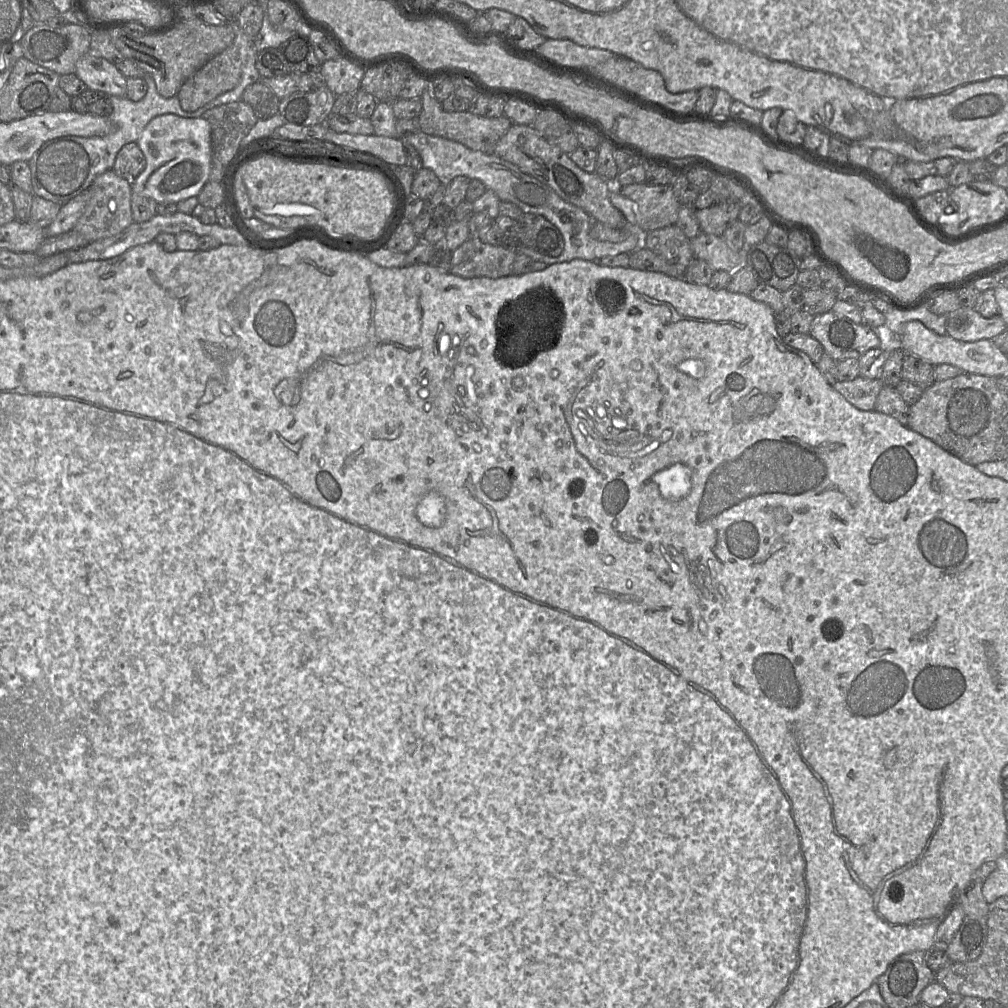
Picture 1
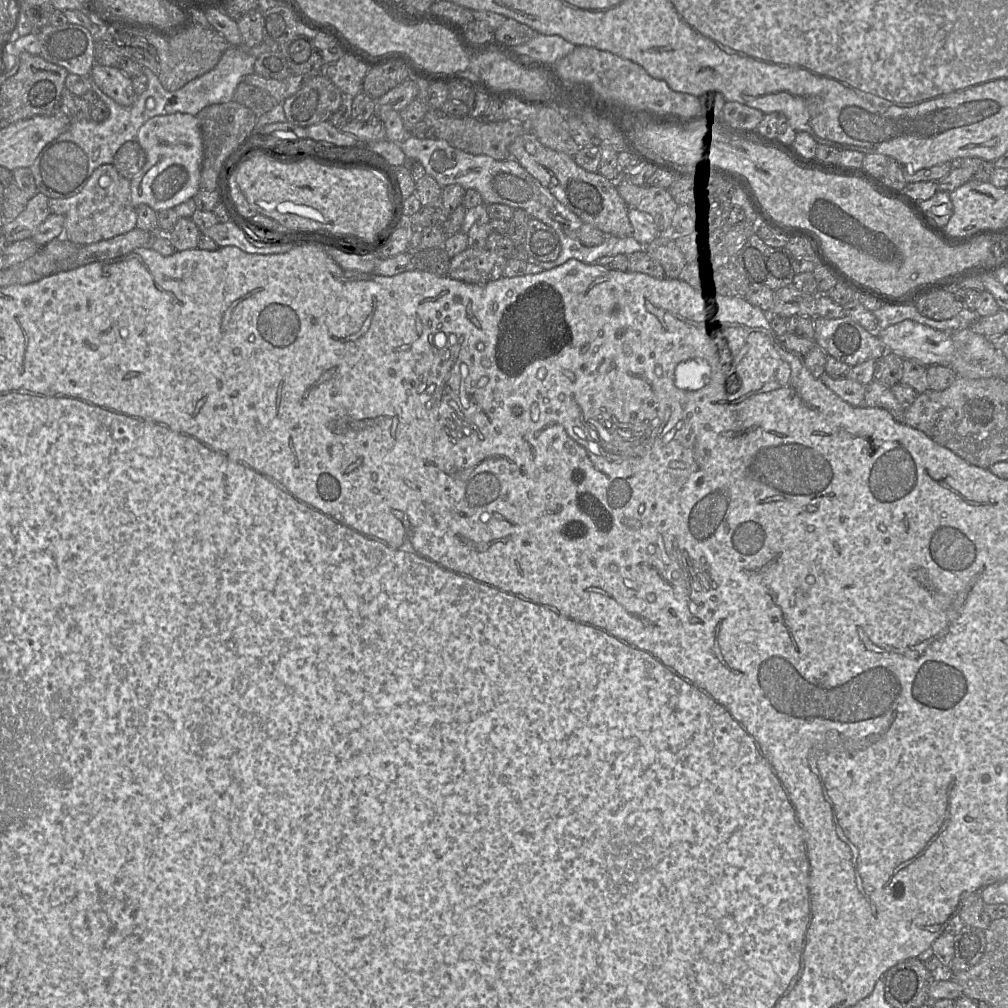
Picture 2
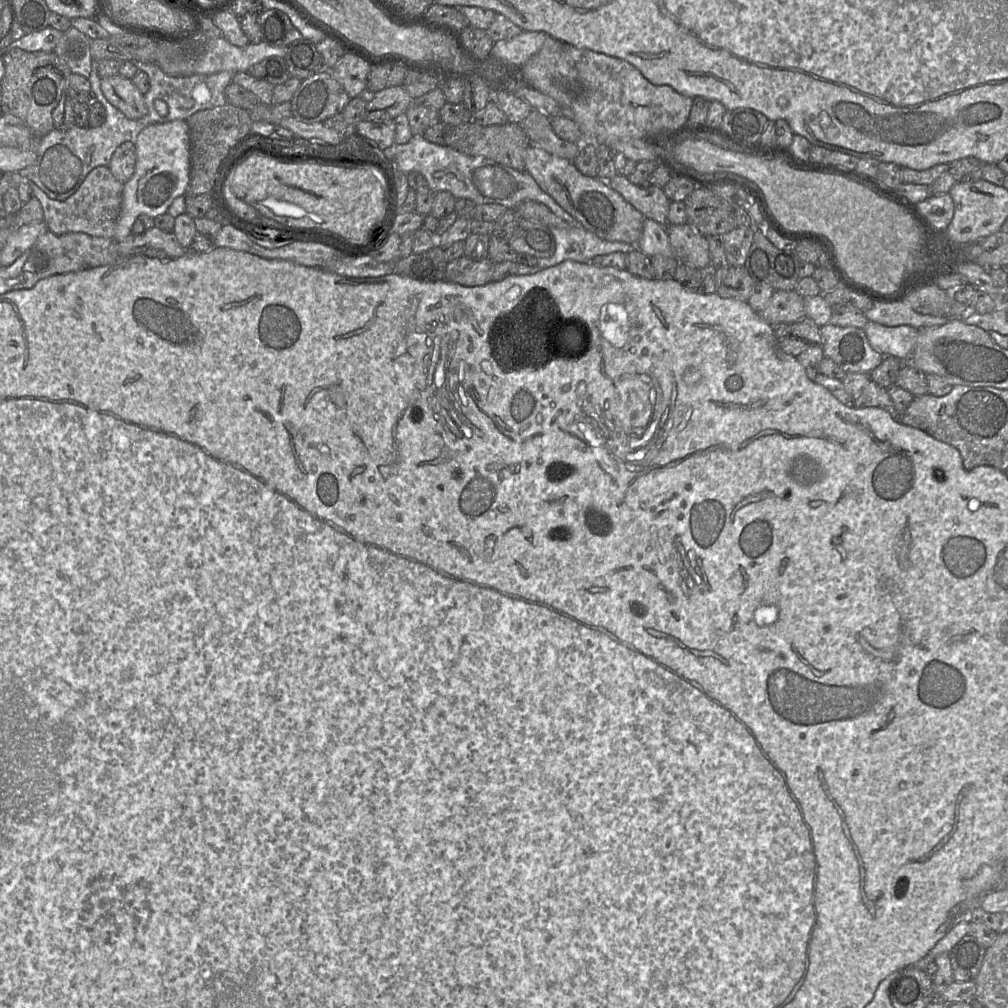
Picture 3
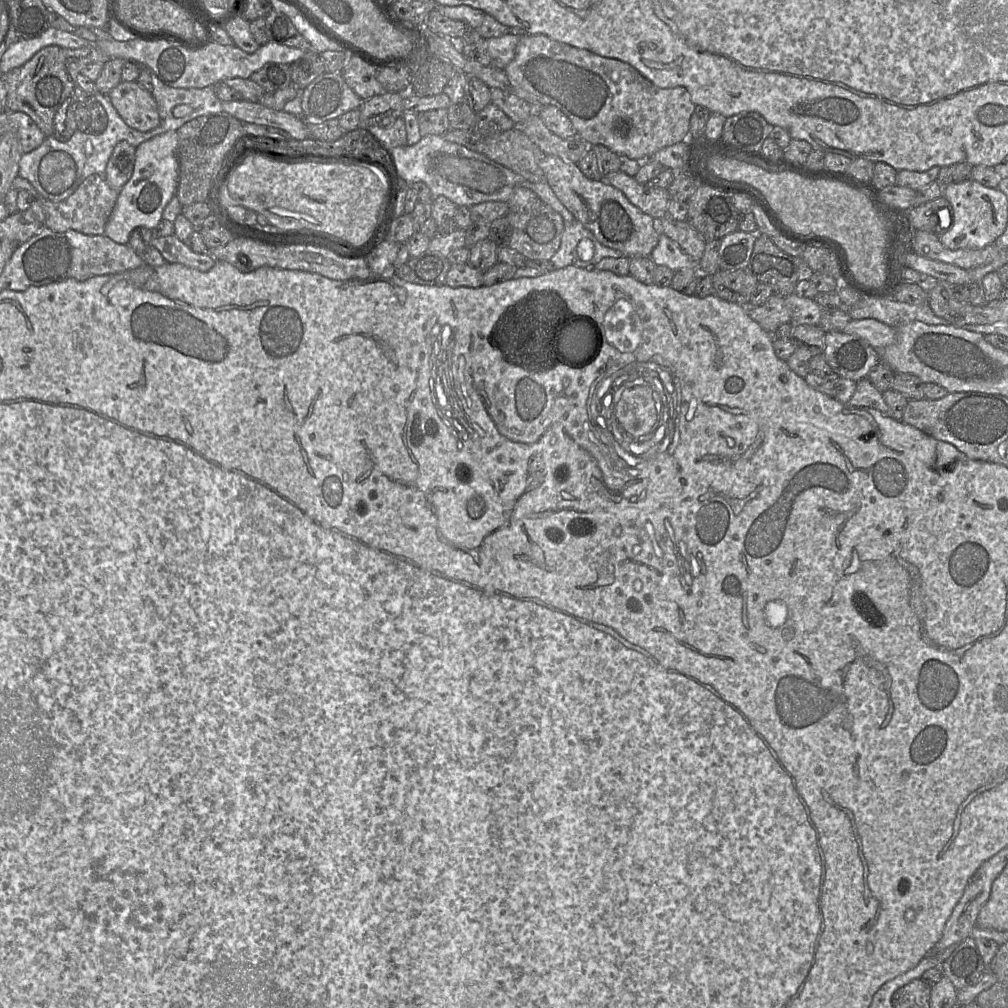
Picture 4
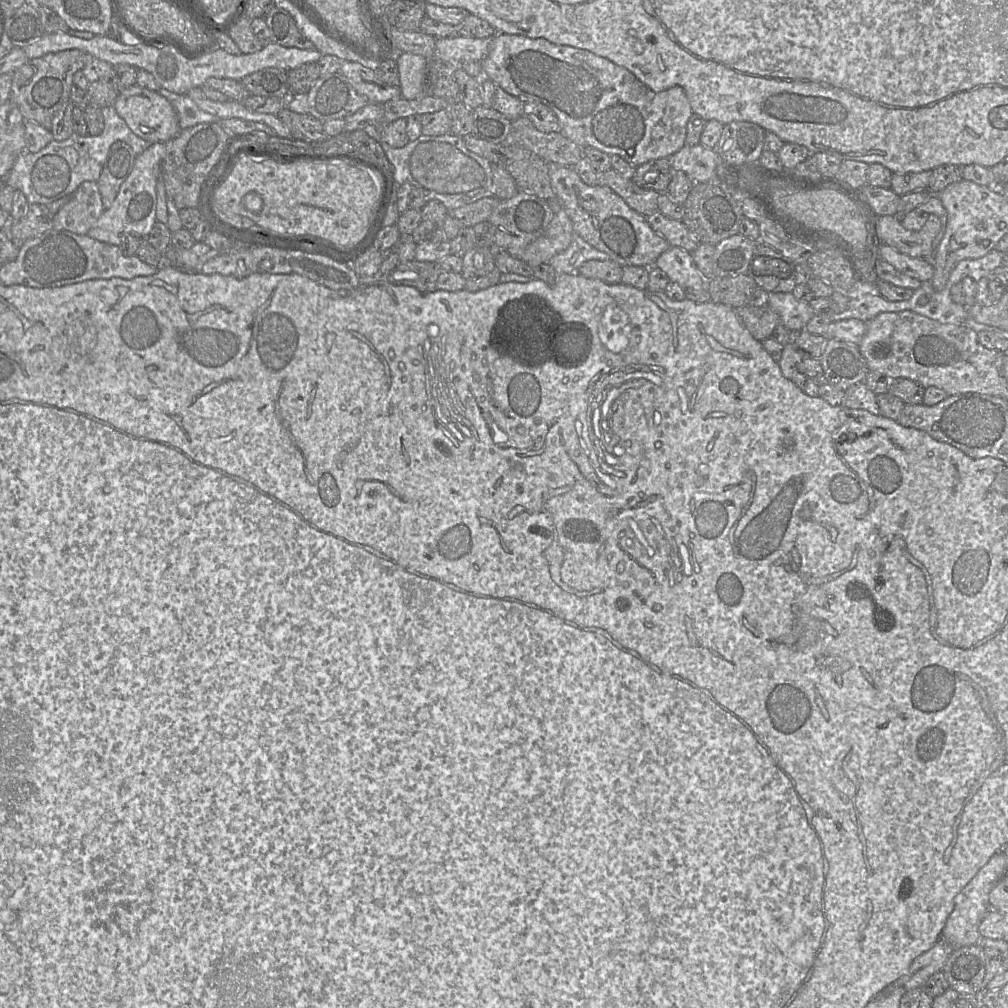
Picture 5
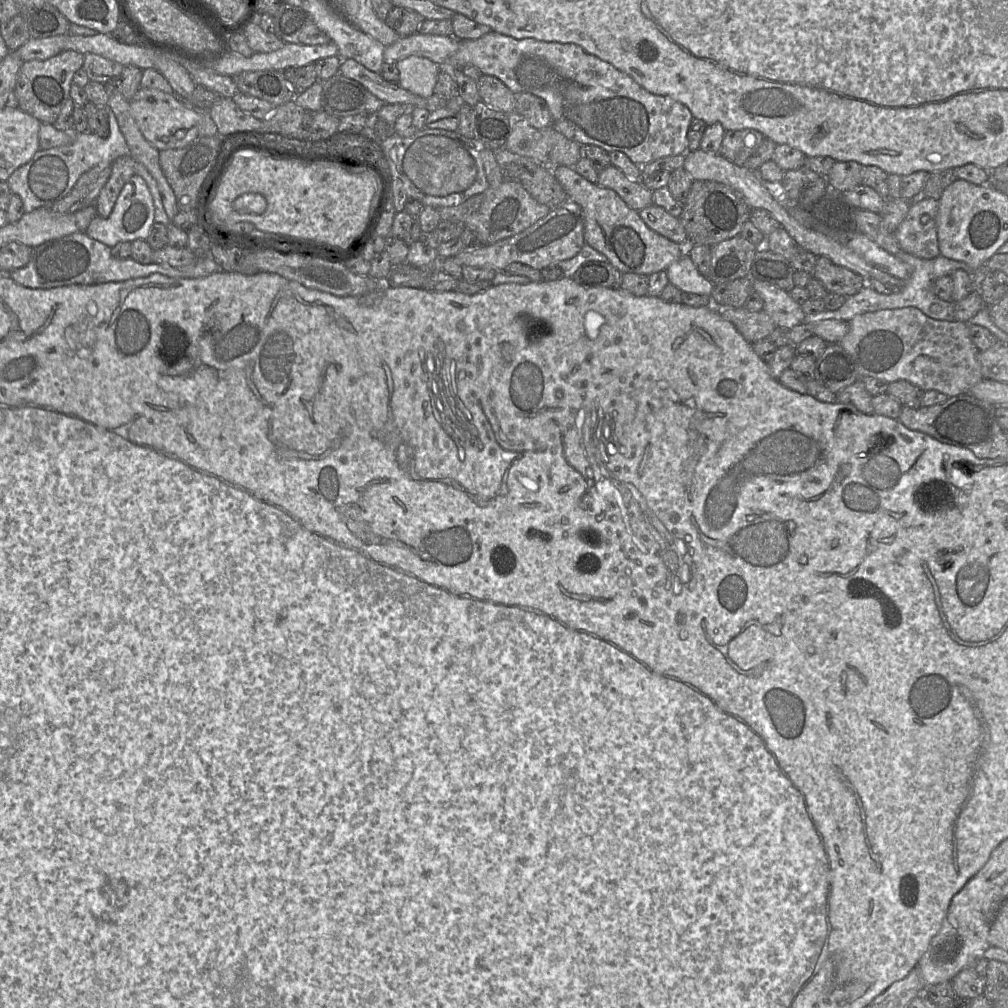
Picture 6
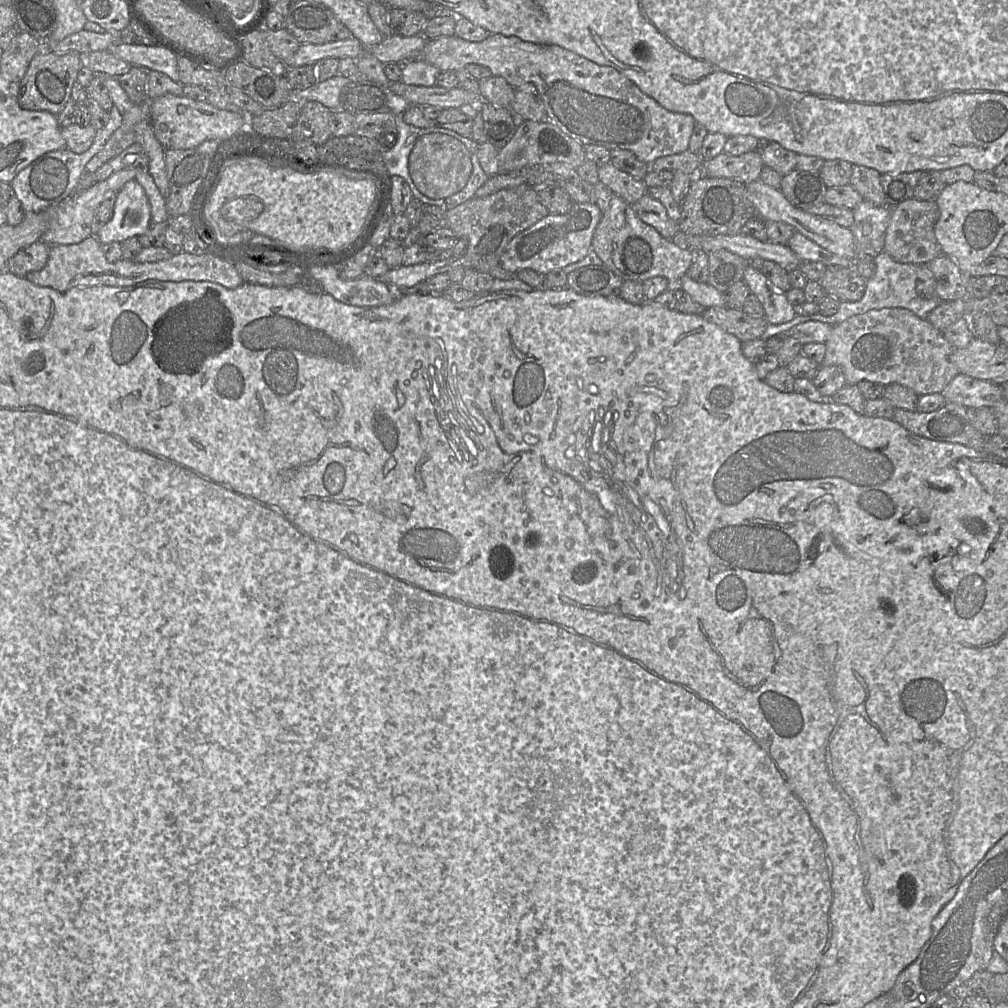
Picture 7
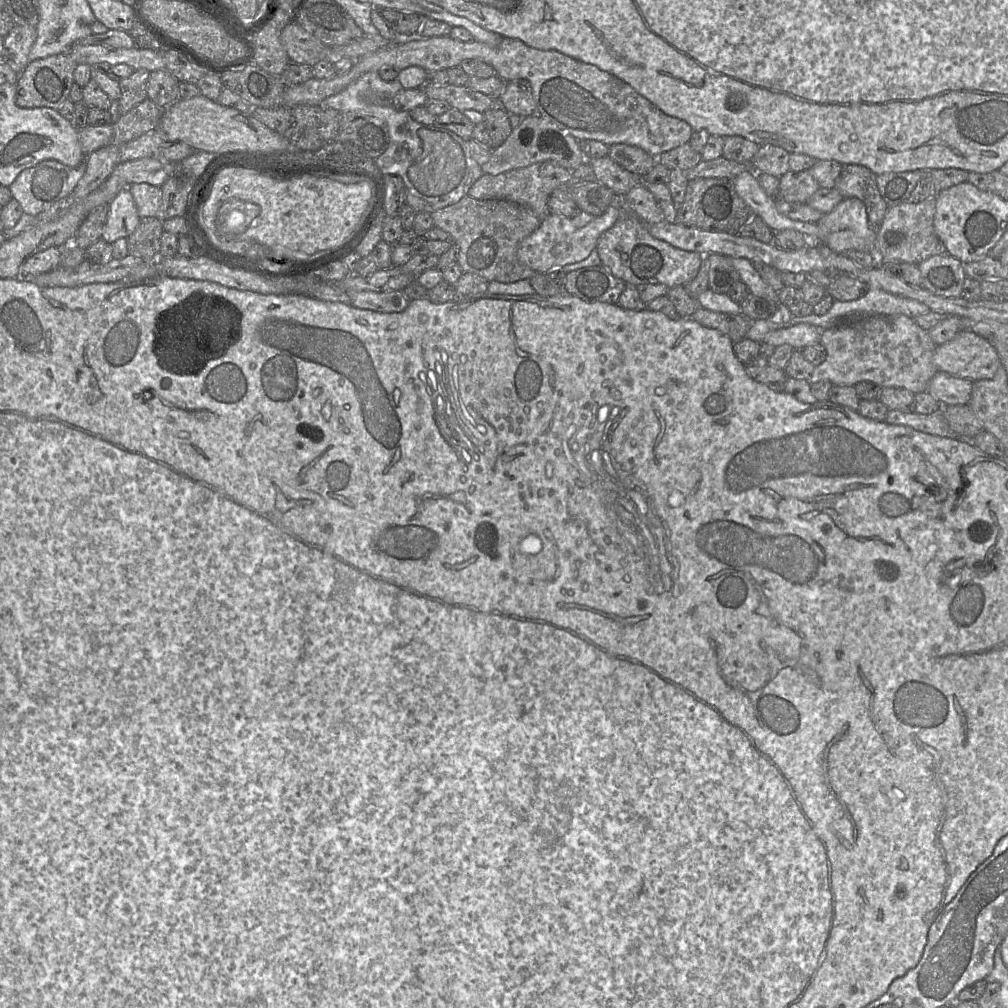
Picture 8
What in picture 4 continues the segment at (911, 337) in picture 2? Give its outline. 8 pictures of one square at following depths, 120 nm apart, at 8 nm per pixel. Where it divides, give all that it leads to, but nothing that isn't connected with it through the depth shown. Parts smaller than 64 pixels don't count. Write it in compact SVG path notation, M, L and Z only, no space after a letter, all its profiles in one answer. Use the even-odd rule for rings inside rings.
M872 318L851 319L842 332L861 337L878 351L892 344L896 336L895 328Z

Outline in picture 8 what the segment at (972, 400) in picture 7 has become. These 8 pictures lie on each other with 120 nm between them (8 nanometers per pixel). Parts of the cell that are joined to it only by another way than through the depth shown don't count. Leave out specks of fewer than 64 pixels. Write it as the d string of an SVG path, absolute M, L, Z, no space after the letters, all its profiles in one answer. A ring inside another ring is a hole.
M938 371L930 380L927 392L941 405L965 405L971 398L972 388L973 381Z

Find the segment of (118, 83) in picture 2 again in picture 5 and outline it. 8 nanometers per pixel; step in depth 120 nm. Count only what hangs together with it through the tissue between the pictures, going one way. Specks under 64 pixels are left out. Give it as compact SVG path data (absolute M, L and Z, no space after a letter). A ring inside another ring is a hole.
M137 84L122 89L113 106L131 131L151 144L166 143L181 131L179 117L171 103L158 92L142 88Z

